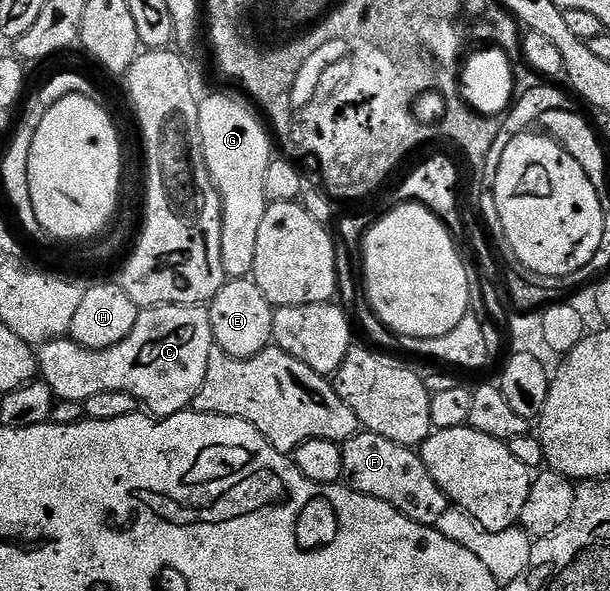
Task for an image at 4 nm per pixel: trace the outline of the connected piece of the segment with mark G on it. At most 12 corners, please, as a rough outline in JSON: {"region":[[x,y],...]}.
{"region":[[231,95],[197,134],[221,200],[225,276],[252,275],[270,131]]}

